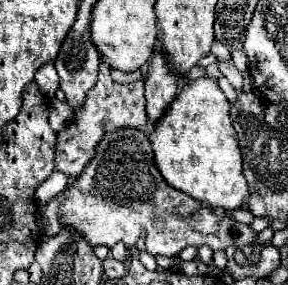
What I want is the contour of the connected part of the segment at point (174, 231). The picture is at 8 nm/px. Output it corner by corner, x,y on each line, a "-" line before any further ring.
119,129
109,133
101,141
97,157
85,167
81,177
77,177
69,189
61,191
47,205
39,207
39,229
45,235
55,235
63,227
77,231
91,247
105,245
111,249
119,241
125,243
125,247
133,247
139,239
143,239
147,245
147,253
165,257
175,257
189,245
209,245
213,251
219,251
229,247
247,247
255,241
255,233
249,225
231,221
223,209
211,209
167,185
155,167
147,135
139,129

